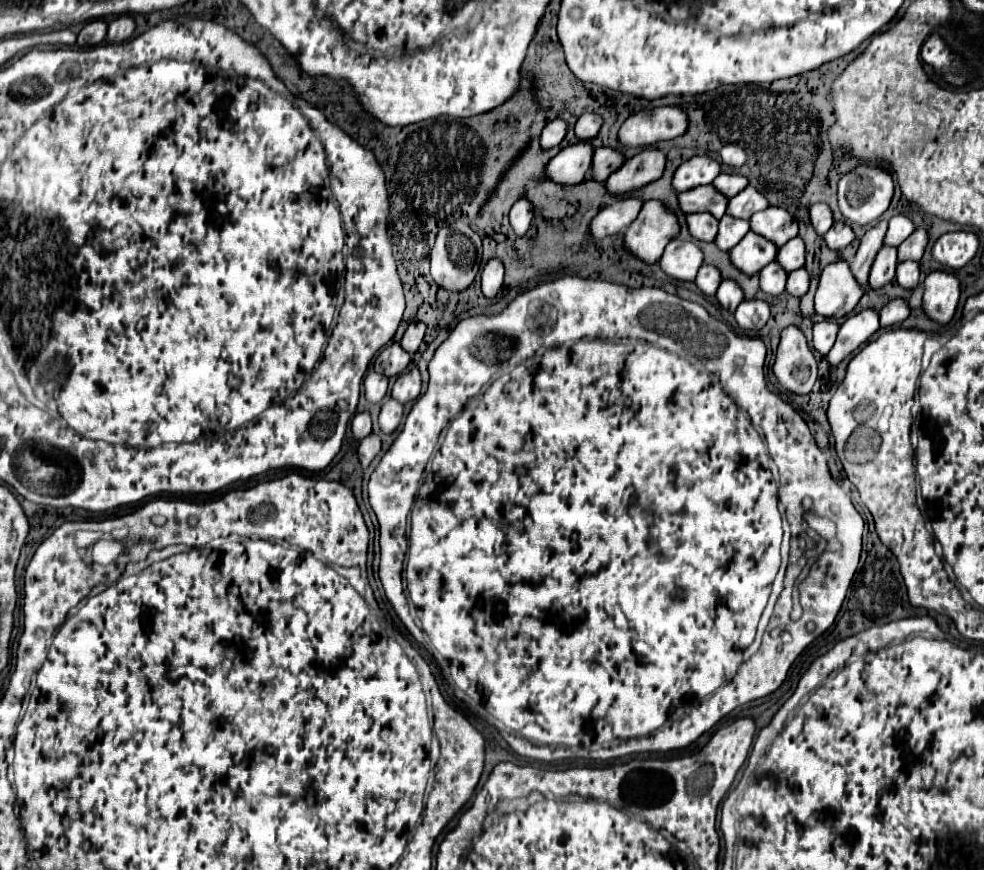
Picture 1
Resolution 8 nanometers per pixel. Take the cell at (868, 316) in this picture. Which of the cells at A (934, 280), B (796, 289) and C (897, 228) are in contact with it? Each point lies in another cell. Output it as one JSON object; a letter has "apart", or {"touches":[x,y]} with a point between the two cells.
{"A":"apart","B":"apart","C":"apart"}

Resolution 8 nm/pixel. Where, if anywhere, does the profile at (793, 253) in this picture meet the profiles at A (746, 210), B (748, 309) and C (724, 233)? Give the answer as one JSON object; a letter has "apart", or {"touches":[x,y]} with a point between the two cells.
{"A":"apart","B":"apart","C":"apart"}

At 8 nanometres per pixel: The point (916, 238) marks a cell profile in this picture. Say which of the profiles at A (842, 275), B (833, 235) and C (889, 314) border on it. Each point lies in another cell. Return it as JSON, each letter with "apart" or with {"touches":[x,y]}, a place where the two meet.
{"A":"apart","B":"apart","C":"apart"}

